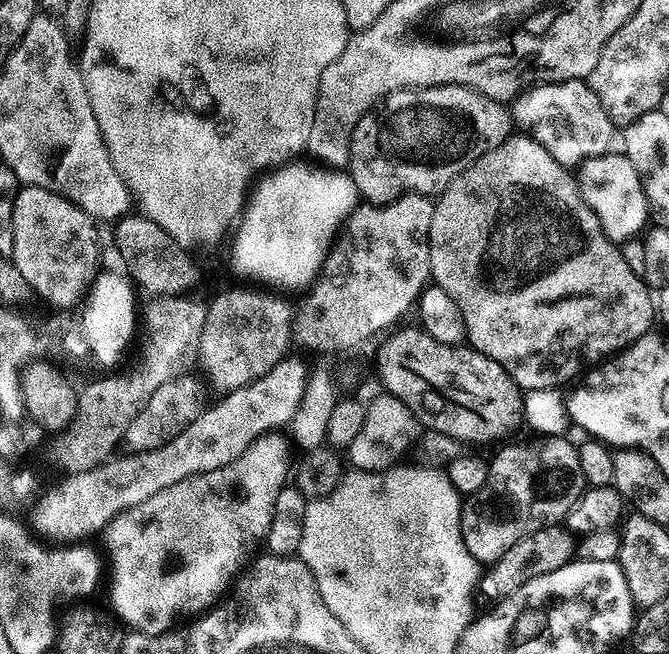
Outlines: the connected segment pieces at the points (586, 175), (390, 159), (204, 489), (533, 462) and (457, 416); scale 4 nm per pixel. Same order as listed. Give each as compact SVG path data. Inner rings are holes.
M609 154L585 160L578 168L578 183L585 202L590 206L590 210L594 210L602 230L606 230L606 234L611 240L625 242L639 237L645 231L644 223L647 225L650 220L648 198L642 188L642 182L638 178L638 170L634 170L634 162L630 162L627 156Z
M439 84L429 88L401 88L399 92L389 92L372 111L363 116L358 122L358 126L354 126L354 134L350 138L347 171L352 177L357 193L370 204L388 204L391 200L397 200L400 196L409 194L432 198L443 192L450 182L454 182L454 178L458 178L458 174L462 174L462 170L466 170L474 162L478 162L478 158L482 158L482 154L494 150L494 146L507 140L509 136L513 135L513 132L514 121L511 111L501 101L491 100L488 96L482 95L481 92L475 92L472 88L463 88L461 84Z
M280 434L260 436L234 462L230 462L218 470L210 470L206 474L191 476L182 482L174 482L174 486L166 486L166 490L158 490L158 494L154 494L154 498L146 498L146 502L142 502L137 508L126 510L110 521L106 529L106 537L108 536L108 542L112 548L112 556L116 559L116 604L121 614L126 618L130 626L129 629L142 632L145 636L157 636L169 631L179 621L176 620L179 616L192 618L197 614L203 614L209 611L225 595L229 585L245 571L250 557L257 551L255 548L259 544L261 547L267 541L268 531L270 530L270 518L274 514L274 498L286 486L287 480L284 479L287 476L289 479L290 476L290 468L288 472L288 448L290 449L289 441L287 439L284 441Z
M549 436L538 444L510 444L488 465L486 486L463 501L460 529L466 550L481 565L492 564L514 542L539 528L556 526L580 501L585 490L582 466L578 466L578 447L568 438Z
M401 327L389 333L376 352L376 372L389 395L398 398L414 414L427 431L438 431L452 436L465 445L488 444L506 435L517 423L521 423L521 389L486 354L475 352L471 346L438 342L424 329Z

